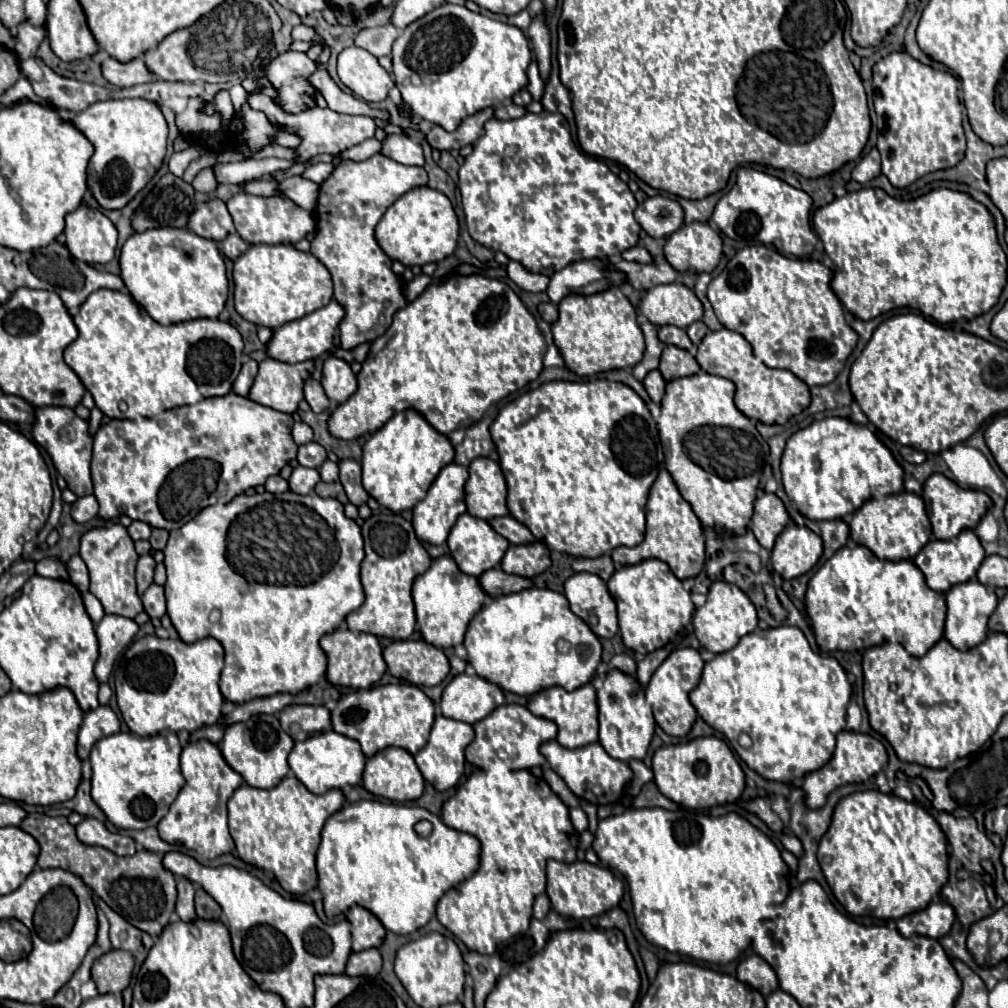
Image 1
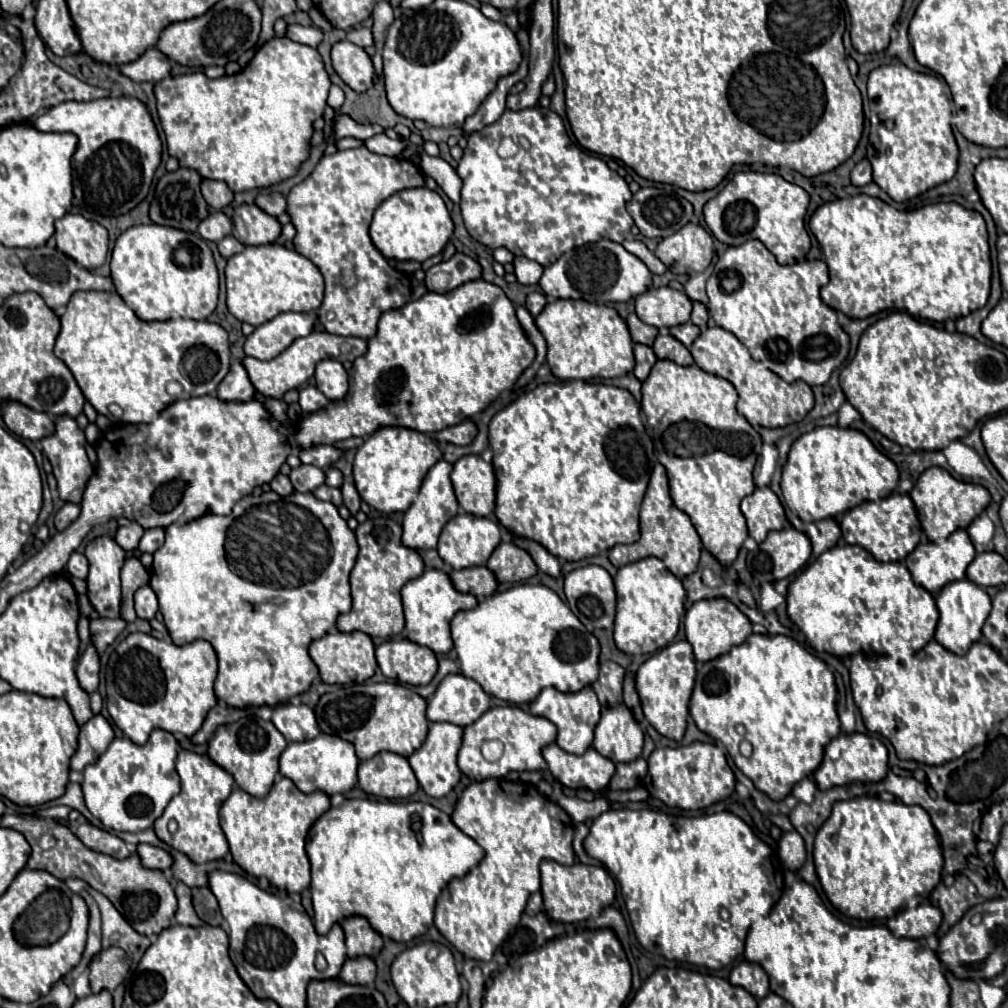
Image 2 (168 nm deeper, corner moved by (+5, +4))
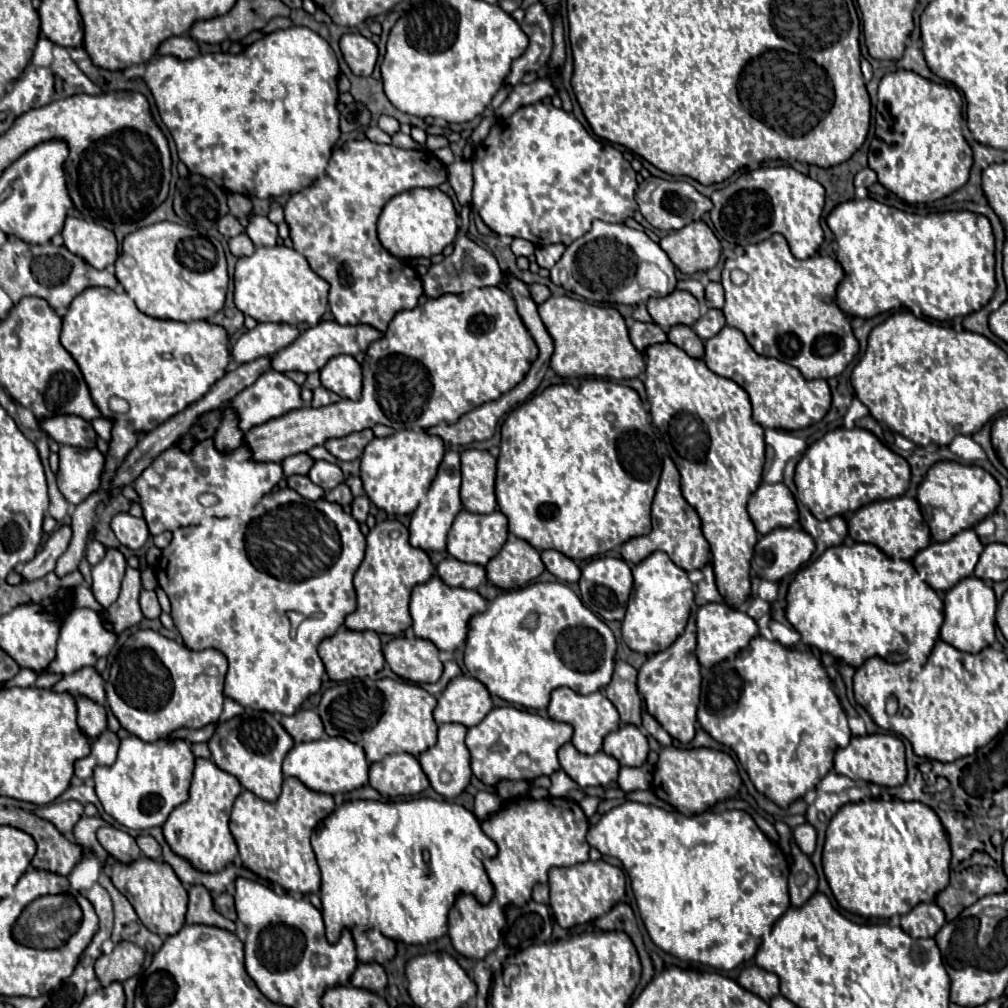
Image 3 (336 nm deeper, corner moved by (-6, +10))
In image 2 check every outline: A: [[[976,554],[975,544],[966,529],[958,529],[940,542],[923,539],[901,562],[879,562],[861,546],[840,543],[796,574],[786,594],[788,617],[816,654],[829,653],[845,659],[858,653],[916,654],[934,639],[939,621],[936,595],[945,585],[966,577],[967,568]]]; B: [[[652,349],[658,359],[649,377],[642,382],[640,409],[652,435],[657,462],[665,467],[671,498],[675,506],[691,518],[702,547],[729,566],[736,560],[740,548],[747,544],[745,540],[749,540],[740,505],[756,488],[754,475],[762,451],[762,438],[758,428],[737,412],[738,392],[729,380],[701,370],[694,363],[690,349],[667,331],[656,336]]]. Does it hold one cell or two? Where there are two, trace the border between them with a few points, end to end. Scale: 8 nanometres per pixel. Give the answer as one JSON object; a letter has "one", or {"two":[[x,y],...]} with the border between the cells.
{"A":{"two":[[904,561],[904,566],[912,579],[934,598]]},"B":{"two":[[657,359],[669,359],[680,365],[691,365],[693,362]]}}

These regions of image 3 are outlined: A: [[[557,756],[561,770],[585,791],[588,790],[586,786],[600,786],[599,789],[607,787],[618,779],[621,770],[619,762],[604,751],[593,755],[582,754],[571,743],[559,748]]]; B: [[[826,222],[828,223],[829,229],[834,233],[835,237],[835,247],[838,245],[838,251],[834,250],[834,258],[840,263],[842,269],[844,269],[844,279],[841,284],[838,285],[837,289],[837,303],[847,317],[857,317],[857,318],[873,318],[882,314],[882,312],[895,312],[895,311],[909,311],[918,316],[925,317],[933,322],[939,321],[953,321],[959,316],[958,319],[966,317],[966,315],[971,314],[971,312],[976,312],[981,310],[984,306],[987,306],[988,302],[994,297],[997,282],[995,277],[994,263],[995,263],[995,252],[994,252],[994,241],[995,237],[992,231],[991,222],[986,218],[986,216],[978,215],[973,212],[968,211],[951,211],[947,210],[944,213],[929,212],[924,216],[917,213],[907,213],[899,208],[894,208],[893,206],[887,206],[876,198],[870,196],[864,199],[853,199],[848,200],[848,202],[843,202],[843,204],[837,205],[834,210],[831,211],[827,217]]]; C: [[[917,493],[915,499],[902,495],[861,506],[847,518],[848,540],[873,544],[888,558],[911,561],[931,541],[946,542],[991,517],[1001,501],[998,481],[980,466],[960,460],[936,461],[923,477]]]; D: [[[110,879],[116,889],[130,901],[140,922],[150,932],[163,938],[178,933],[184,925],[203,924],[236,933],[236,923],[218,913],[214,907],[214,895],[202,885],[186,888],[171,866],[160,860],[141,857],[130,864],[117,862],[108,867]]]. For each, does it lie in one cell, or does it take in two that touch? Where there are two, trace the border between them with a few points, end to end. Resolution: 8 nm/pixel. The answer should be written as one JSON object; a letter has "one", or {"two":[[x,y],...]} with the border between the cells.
{"A":"one","B":"one","C":{"two":[[915,498],[923,521],[929,529],[931,540]]},"D":{"two":[[187,888],[188,901],[184,914],[185,924]]}}

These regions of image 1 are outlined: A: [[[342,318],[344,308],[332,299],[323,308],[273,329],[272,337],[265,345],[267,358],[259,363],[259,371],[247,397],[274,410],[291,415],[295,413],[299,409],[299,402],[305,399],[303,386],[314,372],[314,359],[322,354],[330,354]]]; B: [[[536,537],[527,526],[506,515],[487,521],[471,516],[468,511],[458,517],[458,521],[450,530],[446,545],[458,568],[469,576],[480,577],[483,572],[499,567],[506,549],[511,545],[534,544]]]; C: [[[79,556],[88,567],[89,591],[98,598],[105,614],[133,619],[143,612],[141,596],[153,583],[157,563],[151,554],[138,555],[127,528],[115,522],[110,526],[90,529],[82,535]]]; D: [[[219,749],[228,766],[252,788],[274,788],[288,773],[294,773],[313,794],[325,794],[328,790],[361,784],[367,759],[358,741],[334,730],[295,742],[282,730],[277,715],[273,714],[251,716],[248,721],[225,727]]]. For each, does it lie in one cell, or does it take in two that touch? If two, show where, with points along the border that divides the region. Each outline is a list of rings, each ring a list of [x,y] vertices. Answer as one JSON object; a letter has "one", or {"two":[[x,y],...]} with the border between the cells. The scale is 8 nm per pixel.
{"A":{"two":[[267,358],[271,357],[284,362],[313,359]]},"B":{"two":[[489,521],[499,533],[510,545]]},"C":{"two":[[139,555],[134,568],[134,578],[136,590],[140,597]]},"D":{"two":[[295,742],[290,748],[286,759],[287,766],[291,772]]}}

